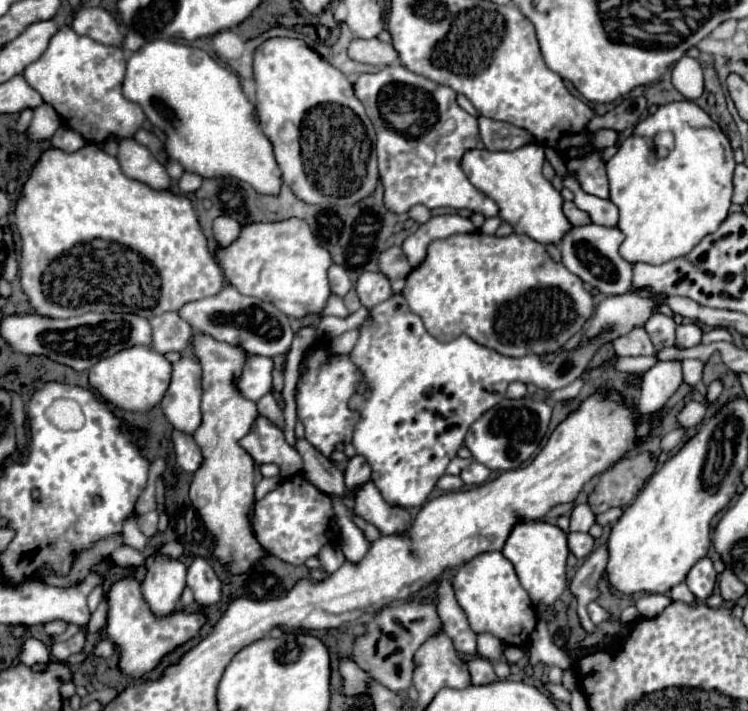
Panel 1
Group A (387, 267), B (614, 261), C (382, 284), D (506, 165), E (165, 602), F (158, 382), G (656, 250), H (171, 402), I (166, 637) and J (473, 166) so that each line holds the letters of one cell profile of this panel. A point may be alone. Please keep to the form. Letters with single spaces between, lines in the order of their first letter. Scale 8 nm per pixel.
A
B
C
D J
E
F
G
H
I

